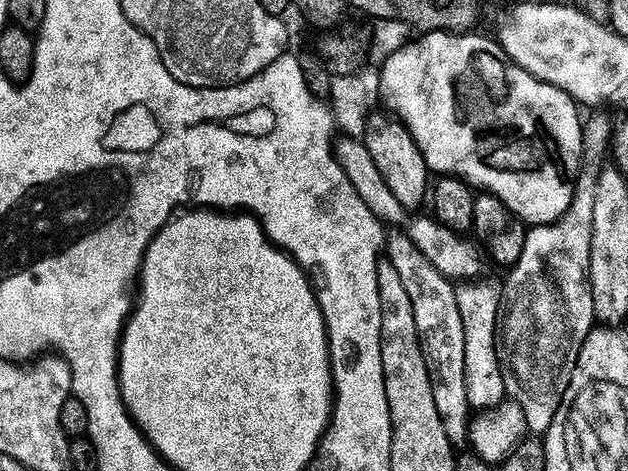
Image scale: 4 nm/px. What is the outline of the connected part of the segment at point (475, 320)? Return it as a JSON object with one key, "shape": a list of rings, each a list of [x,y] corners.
{"shape":[[[469,284],[464,288],[458,289],[457,299],[459,300],[459,312],[463,312],[463,336],[467,338],[467,350],[465,360],[467,362],[467,396],[469,405],[474,411],[480,412],[499,407],[506,399],[505,395],[505,376],[503,369],[503,358],[499,353],[499,323],[502,319],[503,298],[489,286],[477,286],[481,284]]]}

